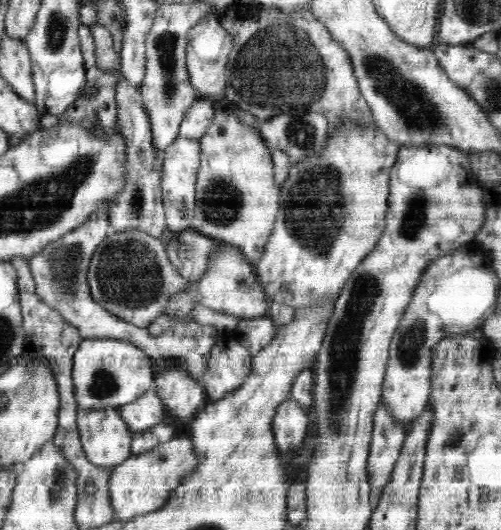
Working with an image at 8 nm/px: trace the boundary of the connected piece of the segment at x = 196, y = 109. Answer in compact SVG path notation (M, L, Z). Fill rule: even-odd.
M207 97L197 98L182 119L179 136L200 140L214 118L216 109Z

